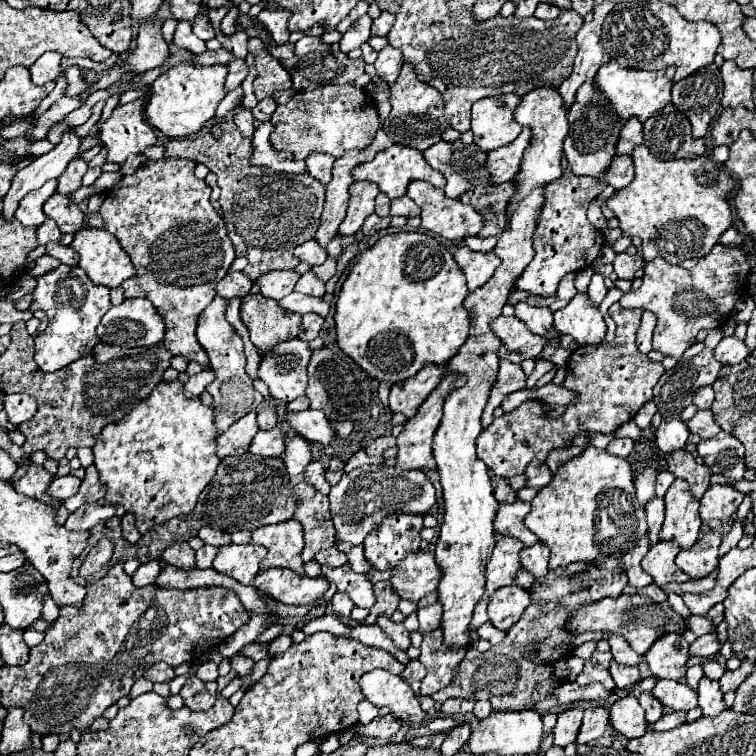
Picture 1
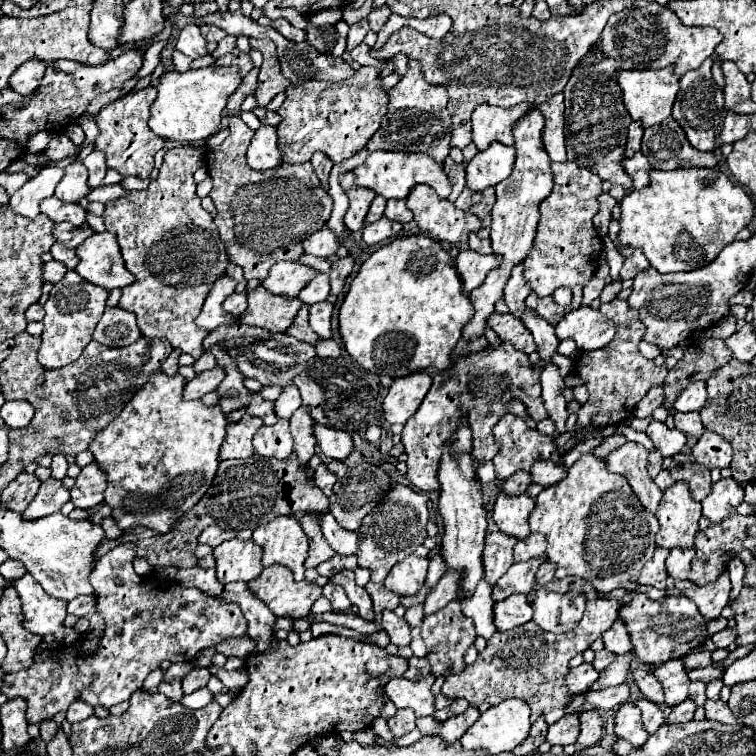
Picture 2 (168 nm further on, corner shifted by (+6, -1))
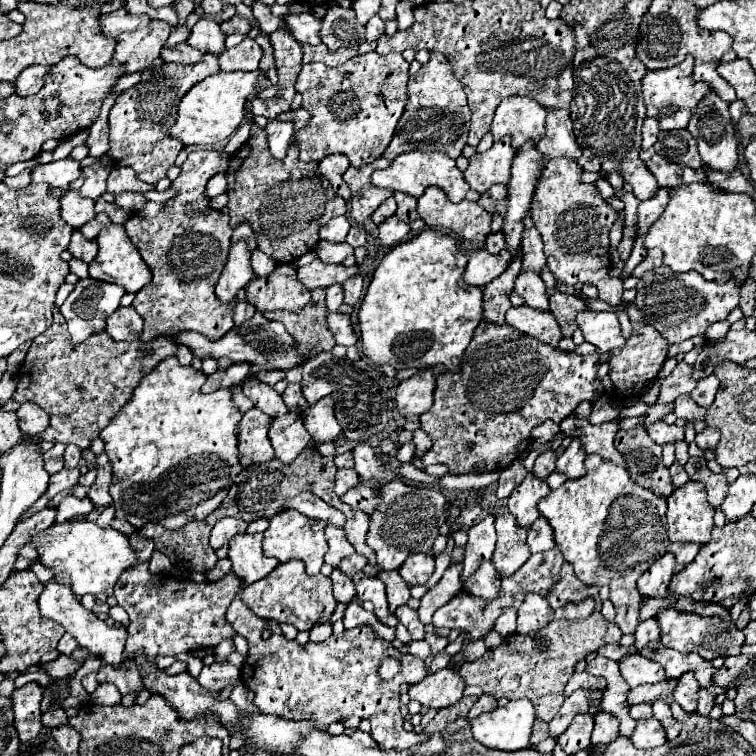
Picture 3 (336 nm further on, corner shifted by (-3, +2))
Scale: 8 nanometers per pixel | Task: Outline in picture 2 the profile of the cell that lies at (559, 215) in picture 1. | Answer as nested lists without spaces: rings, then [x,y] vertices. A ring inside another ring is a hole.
[[[571,161],[551,163],[553,191],[539,205],[539,225],[533,249],[525,257],[525,279],[539,297],[553,295],[559,287],[585,287],[597,271],[599,257],[603,253],[603,241],[593,225],[593,217],[599,211],[597,197],[601,195],[601,179]]]

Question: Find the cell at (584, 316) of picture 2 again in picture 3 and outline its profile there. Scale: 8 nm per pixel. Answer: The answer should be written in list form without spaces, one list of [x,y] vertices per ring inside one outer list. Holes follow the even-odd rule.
[[[584,310],[576,316],[576,324],[584,334],[584,340],[594,344],[602,354],[626,344],[620,322],[614,312]]]

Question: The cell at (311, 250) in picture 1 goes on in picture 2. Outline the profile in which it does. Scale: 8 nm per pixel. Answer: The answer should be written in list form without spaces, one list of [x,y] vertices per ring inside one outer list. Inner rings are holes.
[[[323,225],[317,233],[309,235],[303,241],[305,253],[317,255],[317,257],[329,257],[329,255],[333,255],[337,251],[337,247],[339,247],[339,239],[327,225]]]

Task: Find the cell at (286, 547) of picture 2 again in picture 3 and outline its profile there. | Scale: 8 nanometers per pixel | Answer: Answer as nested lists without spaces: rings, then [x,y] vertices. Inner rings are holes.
[[[284,510],[270,520],[268,530],[264,532],[264,542],[262,542],[264,554],[274,556],[280,562],[302,560],[306,564],[306,574],[314,576],[314,574],[320,572],[320,566],[324,564],[322,556],[328,550],[328,544],[326,544],[326,538],[324,538],[324,526],[326,526],[324,520],[308,518],[308,516],[304,516],[296,510]]]

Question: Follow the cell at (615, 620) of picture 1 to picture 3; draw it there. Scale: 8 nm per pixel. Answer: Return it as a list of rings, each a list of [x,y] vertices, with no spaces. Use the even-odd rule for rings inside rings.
[[[660,608],[656,612],[656,622],[660,626],[660,642],[666,648],[678,652],[696,652],[706,660],[712,660],[716,656],[740,654],[740,646],[744,644],[744,634],[736,628],[736,624],[724,622],[718,616],[698,616],[698,614],[678,612],[674,608]]]

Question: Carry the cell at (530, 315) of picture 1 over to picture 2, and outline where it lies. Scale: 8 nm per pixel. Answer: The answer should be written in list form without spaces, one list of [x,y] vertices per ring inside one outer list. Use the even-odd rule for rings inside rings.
[[[523,263],[515,265],[515,269],[513,269],[513,273],[511,273],[511,277],[505,285],[505,295],[503,295],[511,313],[517,315],[517,317],[519,317],[519,309],[525,307],[525,297],[531,293],[531,289],[529,289],[525,277],[523,277],[523,269],[525,269]]]

